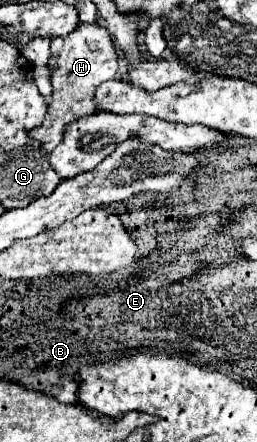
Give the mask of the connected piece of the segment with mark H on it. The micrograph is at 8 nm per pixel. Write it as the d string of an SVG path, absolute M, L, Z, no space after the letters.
M80 23L68 37L56 37L50 45L50 83L52 83L52 99L48 101L48 113L42 125L28 131L28 137L40 141L42 149L48 153L64 139L66 125L84 117L98 113L98 105L94 103L96 87L102 81L114 79L118 71L118 55L112 45L112 37L104 27Z

